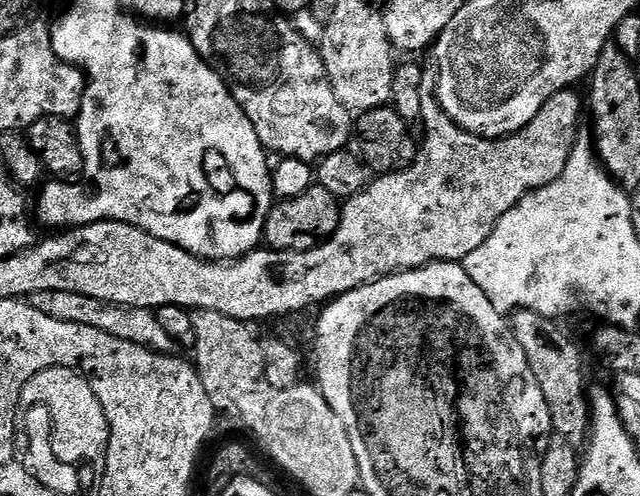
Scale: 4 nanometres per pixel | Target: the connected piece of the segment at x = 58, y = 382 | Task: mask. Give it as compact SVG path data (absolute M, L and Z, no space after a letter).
M44 369L25 384L23 393L28 400L30 397L33 401L42 401L49 408L47 421L51 426L51 447L60 461L81 467L84 461L104 458L111 436L109 424L103 403L99 403L88 380L68 369Z

